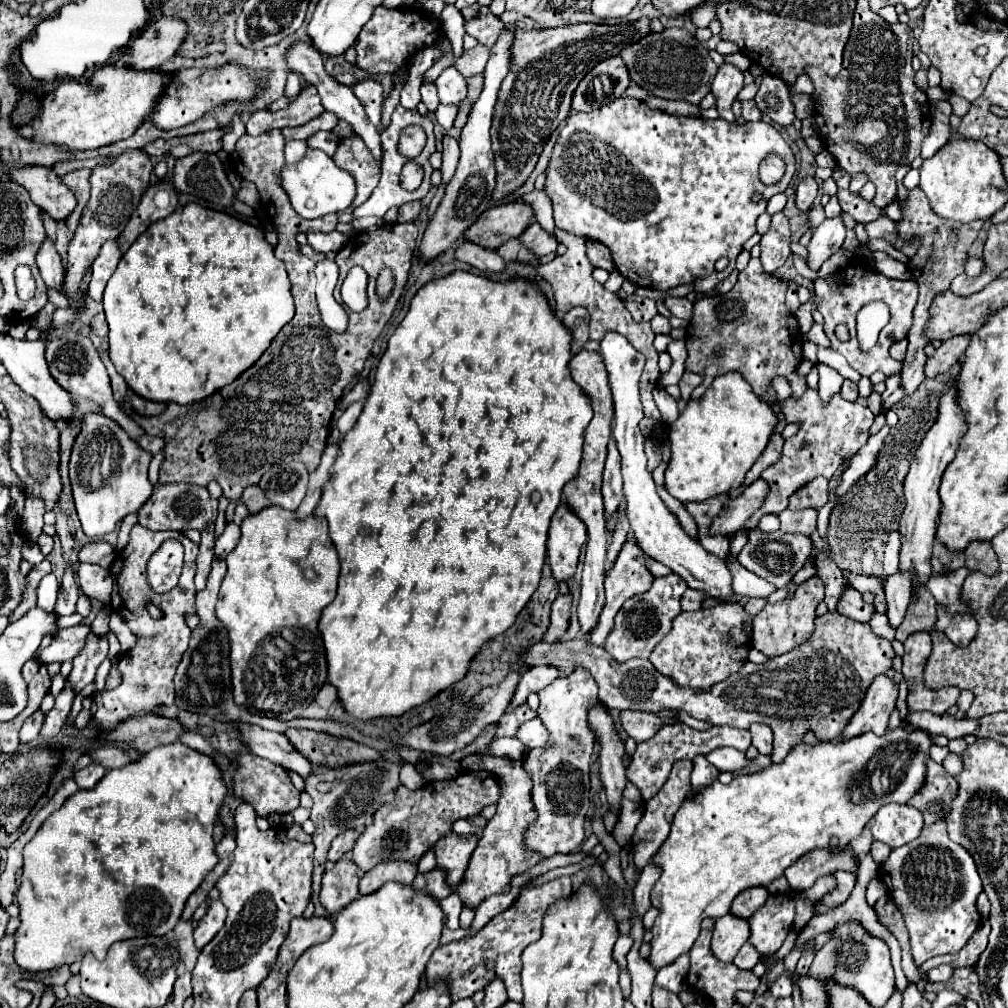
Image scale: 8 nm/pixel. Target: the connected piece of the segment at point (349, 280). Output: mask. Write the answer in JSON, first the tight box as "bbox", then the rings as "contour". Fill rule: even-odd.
{"bbox":[341,266,367,311],"contour":[[[355,266],[343,281],[341,297],[351,311],[363,311],[367,307],[367,278],[366,271],[360,266]]]}

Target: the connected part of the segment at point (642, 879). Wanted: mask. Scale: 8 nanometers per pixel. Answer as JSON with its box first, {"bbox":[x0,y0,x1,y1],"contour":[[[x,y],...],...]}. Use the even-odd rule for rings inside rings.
{"bbox":[633,861,661,917],"contour":[[[651,861],[651,863],[641,871],[641,875],[639,875],[639,879],[637,879],[637,885],[635,885],[633,893],[635,893],[635,911],[637,911],[639,917],[643,917],[643,915],[647,913],[647,909],[651,907],[649,893],[651,893],[651,889],[653,889],[653,885],[657,883],[659,875],[661,875],[659,865],[657,865],[655,861]]]}

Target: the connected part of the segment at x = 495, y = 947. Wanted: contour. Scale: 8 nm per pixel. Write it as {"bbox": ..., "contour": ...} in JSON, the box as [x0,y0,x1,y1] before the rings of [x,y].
{"bbox":[427,876,573,1003],"contour":[[[561,876],[553,879],[541,887],[533,887],[523,891],[517,901],[505,909],[503,913],[495,915],[481,931],[477,931],[473,937],[451,941],[447,945],[441,945],[435,949],[433,957],[427,965],[427,985],[433,985],[437,981],[445,983],[451,1001],[459,1001],[463,997],[471,997],[475,991],[483,989],[491,979],[499,977],[507,985],[507,993],[511,1001],[521,1003],[523,1001],[523,989],[521,989],[521,953],[523,949],[537,941],[541,935],[541,917],[547,911],[547,907],[557,897],[567,897],[567,893],[573,891],[573,885],[569,876]]]}

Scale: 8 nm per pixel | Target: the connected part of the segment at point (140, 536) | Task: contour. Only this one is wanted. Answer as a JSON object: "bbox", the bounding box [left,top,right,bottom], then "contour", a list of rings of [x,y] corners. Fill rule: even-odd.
{"bbox":[93,523,199,747],"contour":[[[139,523],[131,529],[129,545],[123,551],[117,553],[117,559],[111,567],[111,577],[115,581],[111,605],[125,619],[125,623],[131,627],[131,631],[137,637],[137,643],[131,651],[121,655],[121,659],[117,661],[117,669],[121,671],[121,685],[113,691],[103,691],[103,693],[93,695],[93,703],[97,705],[95,723],[99,725],[99,735],[93,741],[97,745],[117,747],[117,745],[109,743],[107,733],[111,733],[125,719],[147,717],[159,705],[165,705],[165,707],[175,705],[173,677],[175,677],[175,671],[177,671],[177,665],[179,665],[183,653],[187,651],[189,637],[191,637],[191,629],[187,627],[185,617],[189,613],[195,613],[195,593],[197,591],[195,591],[195,585],[193,585],[193,577],[195,577],[195,571],[197,571],[197,565],[195,565],[197,553],[199,553],[199,545],[195,545],[191,539],[183,537],[180,532],[151,531],[151,529],[145,529]],[[170,538],[179,539],[185,545],[183,573],[181,573],[179,585],[173,591],[169,591],[165,595],[155,595],[155,593],[151,593],[149,585],[143,583],[143,567],[145,567],[147,559],[155,553],[155,549],[163,541]],[[147,603],[157,605],[163,611],[163,617],[153,619],[147,613]]]}

